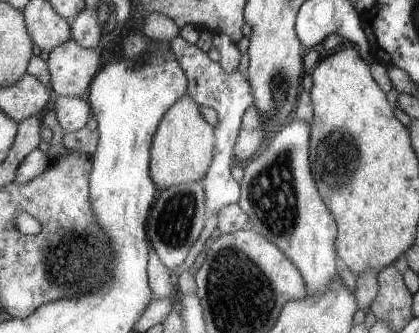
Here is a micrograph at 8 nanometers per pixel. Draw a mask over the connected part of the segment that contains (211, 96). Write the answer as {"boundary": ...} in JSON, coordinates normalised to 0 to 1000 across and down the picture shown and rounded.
{"boundary":[[[422,105],[408,120],[408,141],[425,168],[437,210],[449,222],[449,285],[473,306],[480,321],[504,321],[518,333],[523,360],[513,372],[516,441],[511,477],[499,517],[487,529],[492,565],[492,631],[499,649],[523,649],[530,625],[568,610],[578,565],[558,532],[554,505],[566,486],[561,435],[578,381],[587,330],[609,306],[594,234],[575,216],[547,219],[523,186],[513,186],[499,156],[484,156],[475,138],[449,132],[437,108]]]}

